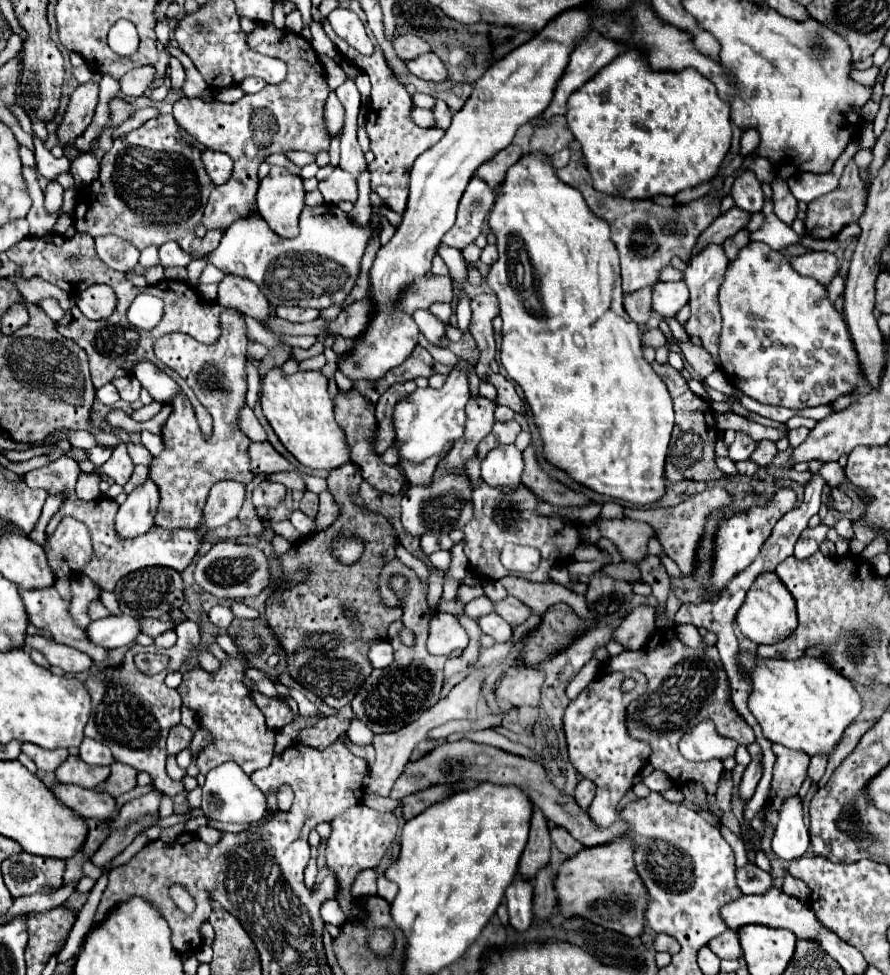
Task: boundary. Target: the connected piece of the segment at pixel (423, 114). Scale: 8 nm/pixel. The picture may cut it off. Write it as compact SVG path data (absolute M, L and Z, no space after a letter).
M414 107L410 111L410 119L418 125L418 127L434 127L434 117L430 111L424 111L424 109L418 109Z

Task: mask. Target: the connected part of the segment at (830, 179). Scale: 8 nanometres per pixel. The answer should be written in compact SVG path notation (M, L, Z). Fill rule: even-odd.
M854 137L846 151L838 157L838 161L834 163L832 171L826 173L826 175L814 175L814 173L796 173L794 177L788 179L788 185L790 185L790 191L792 195L798 199L798 201L804 201L804 203L810 203L814 201L816 197L820 195L826 195L830 193L832 189L838 187L838 179L842 175L842 169L844 165L854 157L854 153L858 151L858 143L862 141L862 137Z

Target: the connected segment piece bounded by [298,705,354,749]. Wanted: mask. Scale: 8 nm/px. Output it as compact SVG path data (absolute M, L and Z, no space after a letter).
M346 705L336 715L328 717L328 719L322 719L318 725L300 731L298 741L306 743L306 745L312 745L316 749L324 749L326 745L330 745L332 741L336 741L340 733L344 733L350 727L352 719L354 719L352 707Z

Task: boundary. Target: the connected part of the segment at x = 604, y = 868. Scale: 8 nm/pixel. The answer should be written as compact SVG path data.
M618 837L612 843L598 847L584 847L578 855L566 859L554 881L556 895L564 917L582 915L606 929L620 931L628 937L642 935L646 927L646 889L638 871L634 871L634 843Z

